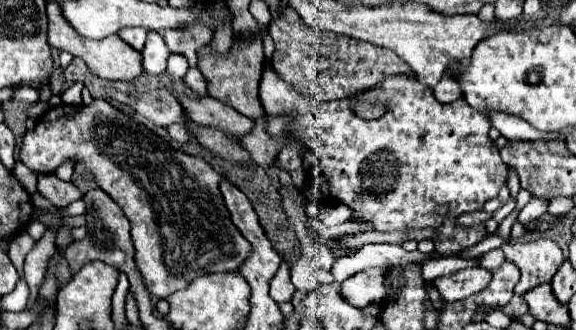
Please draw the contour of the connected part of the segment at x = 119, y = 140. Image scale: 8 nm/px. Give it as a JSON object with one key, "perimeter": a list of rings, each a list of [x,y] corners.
{"perimeter":[[[93,99],[91,105],[57,105],[43,113],[35,129],[25,133],[19,159],[35,173],[55,173],[65,161],[75,161],[85,167],[95,183],[123,209],[131,221],[131,235],[135,241],[135,261],[141,269],[151,295],[165,299],[167,295],[185,289],[193,279],[207,273],[237,271],[247,259],[251,245],[231,223],[223,195],[219,191],[221,175],[201,157],[187,155],[171,147],[165,139],[153,133],[147,125],[123,115],[105,99]]]}

